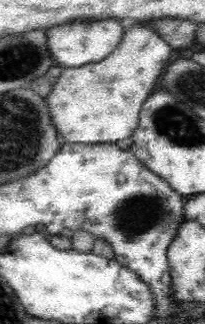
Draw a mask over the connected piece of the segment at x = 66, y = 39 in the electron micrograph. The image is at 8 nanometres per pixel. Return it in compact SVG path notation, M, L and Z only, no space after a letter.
M118 20L74 21L70 24L54 25L46 32L50 36L48 52L50 52L50 57L52 57L52 61L58 68L80 68L85 64L94 64L104 60L120 44L125 29L126 24Z

